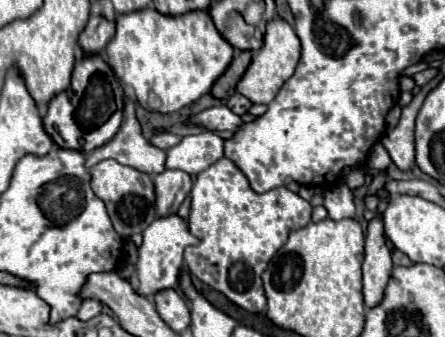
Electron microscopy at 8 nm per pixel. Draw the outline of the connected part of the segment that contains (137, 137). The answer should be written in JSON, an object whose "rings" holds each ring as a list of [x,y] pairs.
{"rings":[[[125,96],[125,106],[123,106],[123,124],[119,132],[101,148],[93,150],[87,156],[85,166],[91,168],[101,160],[113,158],[119,164],[137,168],[139,172],[145,172],[149,176],[161,174],[165,170],[165,160],[167,152],[153,146],[141,132],[141,124],[135,118],[135,102],[133,98]]]}

